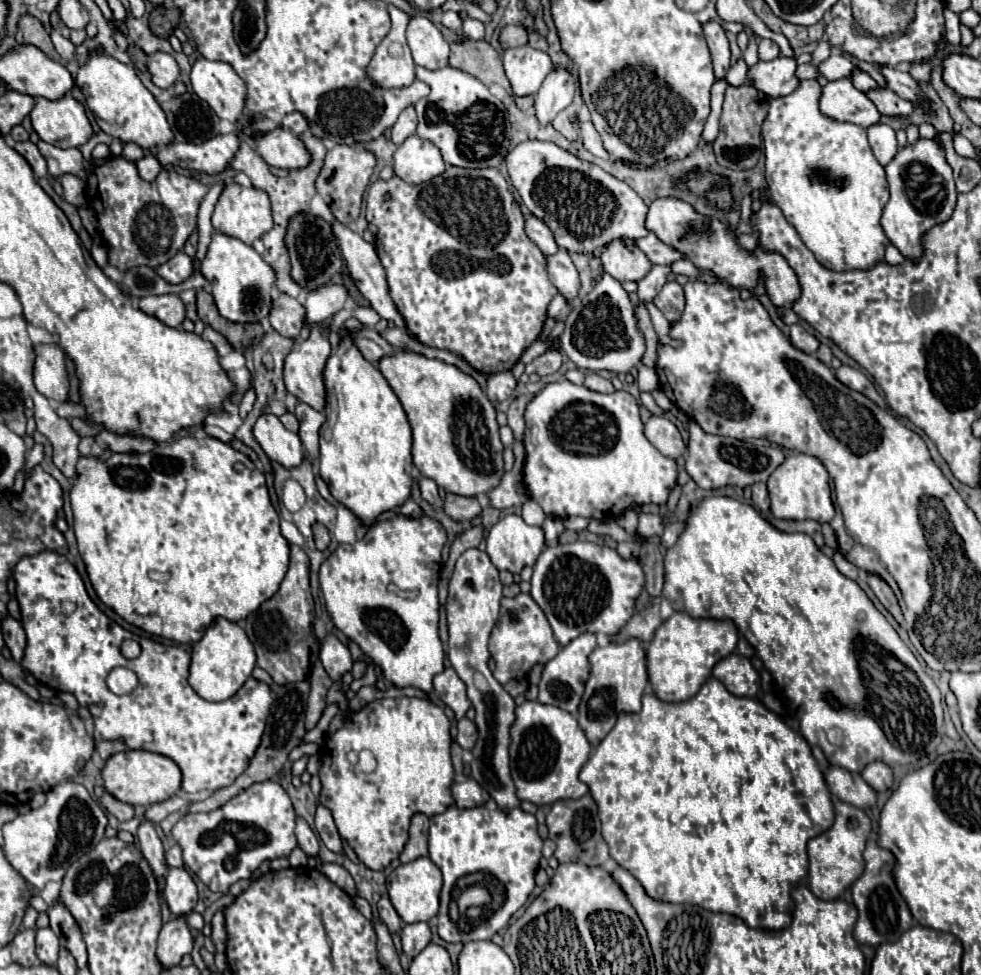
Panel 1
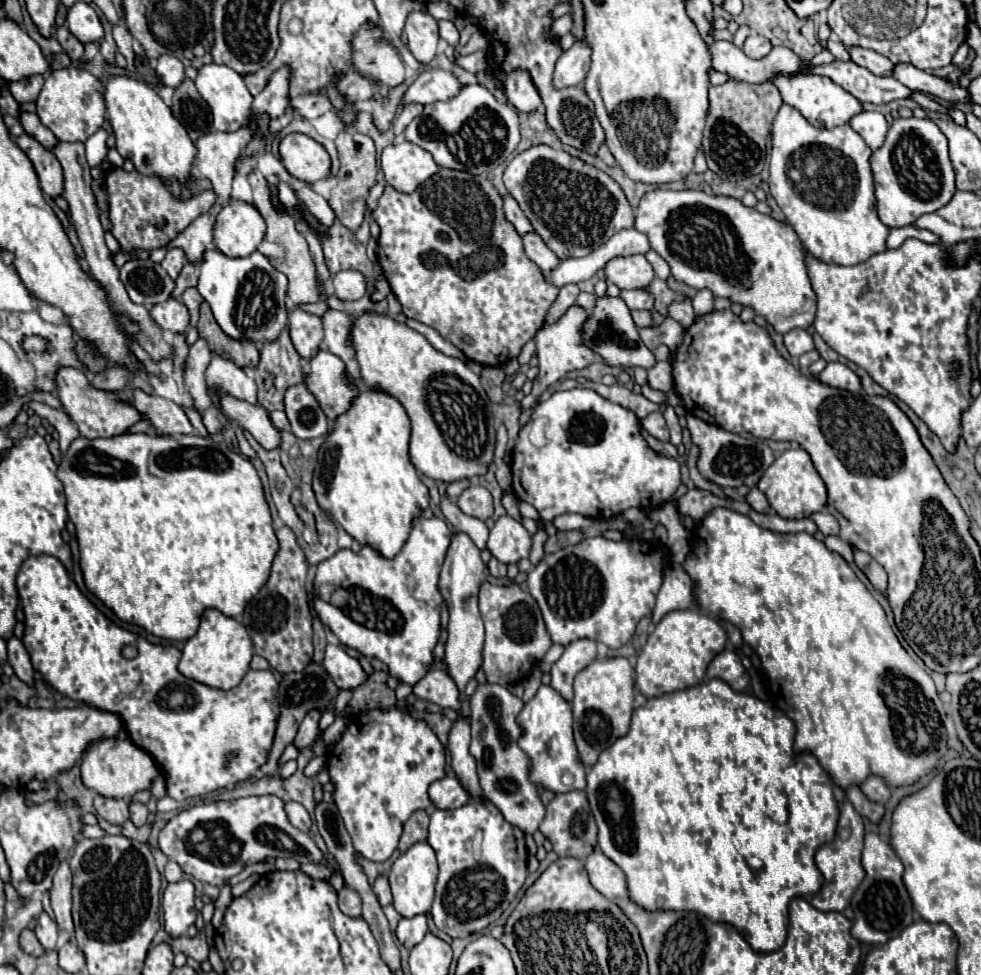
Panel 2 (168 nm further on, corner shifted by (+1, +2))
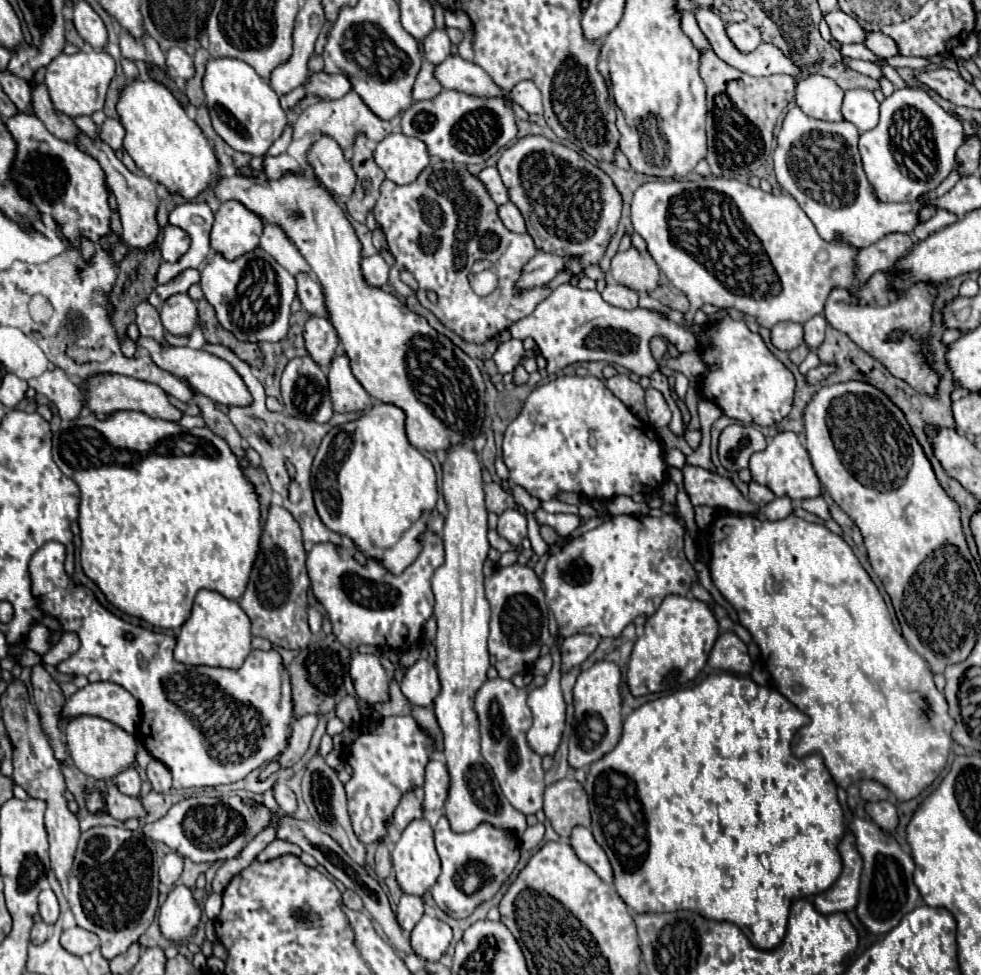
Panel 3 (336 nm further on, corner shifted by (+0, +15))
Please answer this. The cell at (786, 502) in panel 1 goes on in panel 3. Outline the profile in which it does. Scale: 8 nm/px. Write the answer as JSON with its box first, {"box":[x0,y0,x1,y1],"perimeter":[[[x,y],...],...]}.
{"box":[750,432,822,502],"perimeter":[[[794,432],[776,434],[772,438],[772,442],[766,446],[766,450],[756,452],[750,458],[750,472],[752,472],[752,480],[768,486],[776,496],[788,496],[794,502],[806,500],[806,498],[816,498],[822,492],[822,484],[812,468],[810,456]]]}

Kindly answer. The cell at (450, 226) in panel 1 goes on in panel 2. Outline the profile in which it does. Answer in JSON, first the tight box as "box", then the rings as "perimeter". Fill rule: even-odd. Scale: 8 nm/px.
{"box":[373,169,559,367],"perimeter":[[[439,169],[409,195],[385,185],[373,219],[381,229],[377,257],[391,291],[403,305],[403,313],[439,331],[439,335],[461,349],[467,359],[481,365],[503,367],[509,359],[517,357],[521,347],[543,327],[559,289],[547,283],[541,269],[525,255],[519,233],[503,215],[503,199],[485,175],[475,177],[467,171]],[[463,335],[469,335],[473,343],[463,343]]]}

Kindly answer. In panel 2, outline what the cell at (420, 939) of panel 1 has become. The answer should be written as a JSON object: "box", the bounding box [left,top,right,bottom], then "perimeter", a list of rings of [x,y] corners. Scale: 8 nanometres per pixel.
{"box":[397,915,427,949],"perimeter":[[[417,915],[417,917],[403,917],[397,925],[397,939],[403,943],[407,949],[413,949],[417,943],[423,941],[427,933],[427,917]]]}

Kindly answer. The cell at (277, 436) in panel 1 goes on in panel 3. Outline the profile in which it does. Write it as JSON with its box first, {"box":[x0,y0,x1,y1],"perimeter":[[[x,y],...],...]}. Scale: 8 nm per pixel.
{"box":[138,338,252,406],"perimeter":[[[140,338],[138,344],[144,346],[150,352],[152,360],[162,370],[166,370],[166,372],[170,372],[178,378],[184,378],[194,390],[212,398],[214,402],[224,404],[224,406],[250,406],[252,404],[252,394],[250,394],[248,386],[244,384],[244,380],[238,376],[238,372],[234,372],[234,368],[226,360],[222,360],[214,354],[208,354],[204,350],[192,350],[188,346],[168,346],[168,348],[164,348],[150,338]]]}

